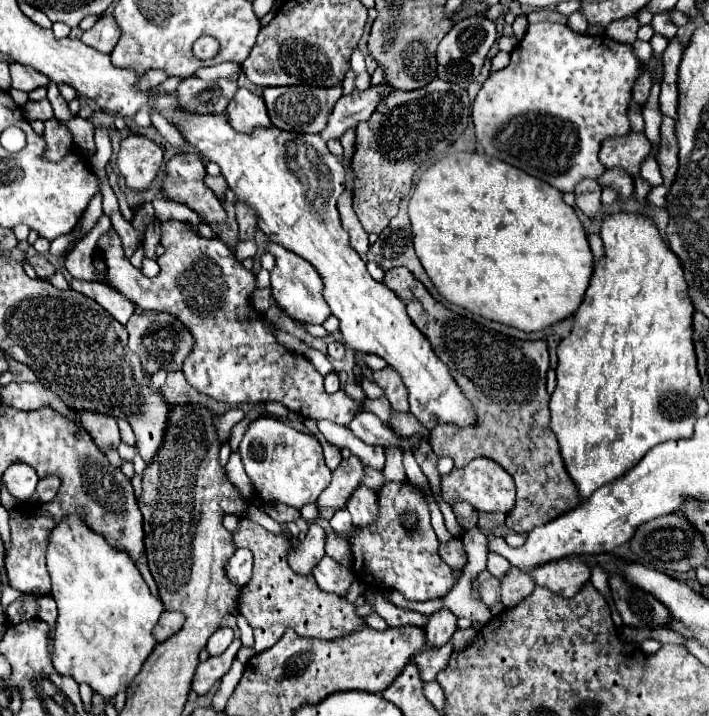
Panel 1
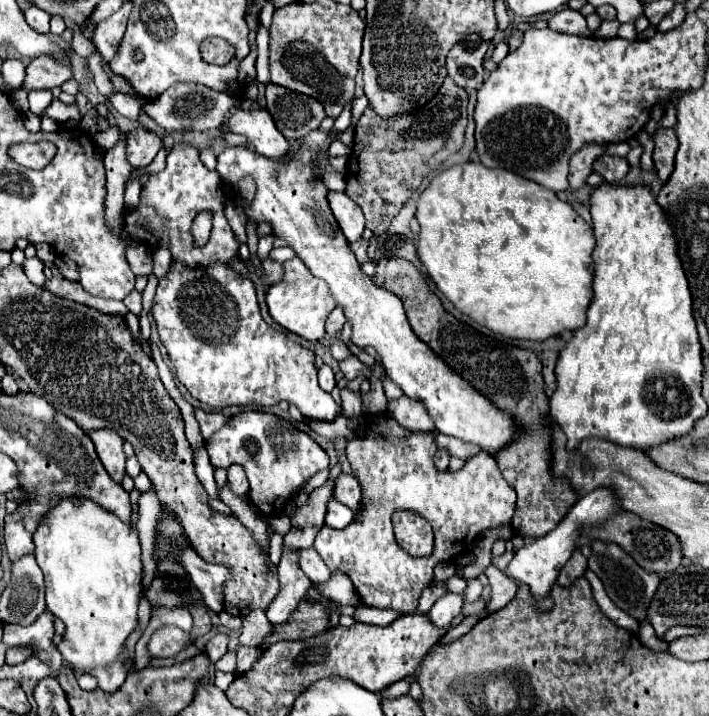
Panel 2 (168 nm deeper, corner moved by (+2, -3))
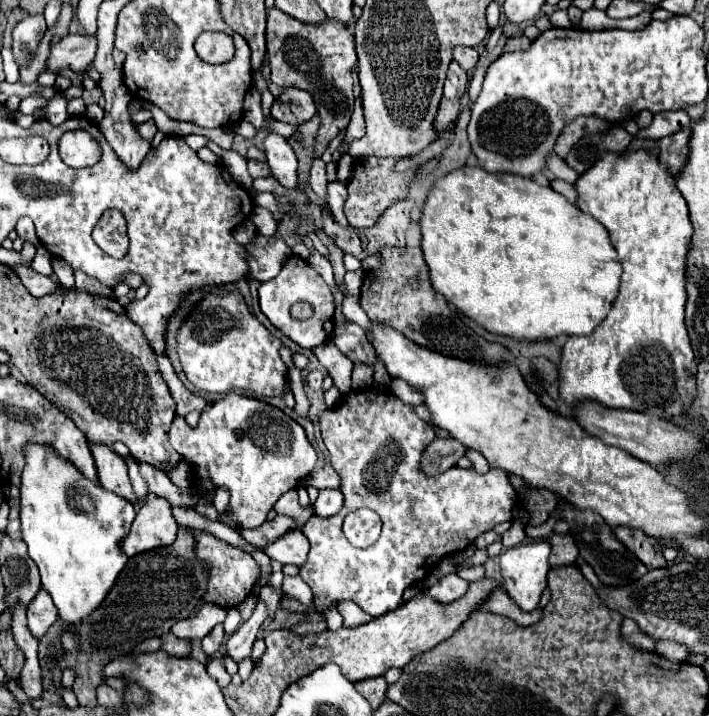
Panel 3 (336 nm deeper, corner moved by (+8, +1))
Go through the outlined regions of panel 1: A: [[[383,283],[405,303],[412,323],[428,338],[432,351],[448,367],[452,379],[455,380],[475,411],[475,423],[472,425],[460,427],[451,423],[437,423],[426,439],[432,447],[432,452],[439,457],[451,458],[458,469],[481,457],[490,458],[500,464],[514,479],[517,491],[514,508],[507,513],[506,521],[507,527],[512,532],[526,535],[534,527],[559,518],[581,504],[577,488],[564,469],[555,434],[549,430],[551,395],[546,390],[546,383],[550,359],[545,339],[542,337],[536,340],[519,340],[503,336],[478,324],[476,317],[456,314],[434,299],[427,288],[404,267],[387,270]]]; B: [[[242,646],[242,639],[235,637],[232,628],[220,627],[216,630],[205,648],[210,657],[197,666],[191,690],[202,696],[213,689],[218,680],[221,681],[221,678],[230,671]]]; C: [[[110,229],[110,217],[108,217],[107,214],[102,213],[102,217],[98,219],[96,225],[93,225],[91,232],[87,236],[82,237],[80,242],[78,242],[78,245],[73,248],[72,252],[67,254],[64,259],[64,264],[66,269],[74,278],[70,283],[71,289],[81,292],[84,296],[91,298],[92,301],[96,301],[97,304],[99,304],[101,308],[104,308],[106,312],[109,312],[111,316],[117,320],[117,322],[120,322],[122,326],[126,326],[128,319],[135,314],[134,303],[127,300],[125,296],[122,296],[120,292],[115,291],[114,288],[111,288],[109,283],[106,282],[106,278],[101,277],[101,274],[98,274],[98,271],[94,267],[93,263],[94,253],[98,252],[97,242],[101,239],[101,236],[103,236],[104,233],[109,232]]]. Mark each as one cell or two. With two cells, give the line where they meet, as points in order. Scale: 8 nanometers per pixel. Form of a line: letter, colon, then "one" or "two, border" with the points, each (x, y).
A: one
B: two, border (234, 636), (226, 649), (218, 655), (210, 656)
C: two, border (74, 279), (90, 281), (105, 282)

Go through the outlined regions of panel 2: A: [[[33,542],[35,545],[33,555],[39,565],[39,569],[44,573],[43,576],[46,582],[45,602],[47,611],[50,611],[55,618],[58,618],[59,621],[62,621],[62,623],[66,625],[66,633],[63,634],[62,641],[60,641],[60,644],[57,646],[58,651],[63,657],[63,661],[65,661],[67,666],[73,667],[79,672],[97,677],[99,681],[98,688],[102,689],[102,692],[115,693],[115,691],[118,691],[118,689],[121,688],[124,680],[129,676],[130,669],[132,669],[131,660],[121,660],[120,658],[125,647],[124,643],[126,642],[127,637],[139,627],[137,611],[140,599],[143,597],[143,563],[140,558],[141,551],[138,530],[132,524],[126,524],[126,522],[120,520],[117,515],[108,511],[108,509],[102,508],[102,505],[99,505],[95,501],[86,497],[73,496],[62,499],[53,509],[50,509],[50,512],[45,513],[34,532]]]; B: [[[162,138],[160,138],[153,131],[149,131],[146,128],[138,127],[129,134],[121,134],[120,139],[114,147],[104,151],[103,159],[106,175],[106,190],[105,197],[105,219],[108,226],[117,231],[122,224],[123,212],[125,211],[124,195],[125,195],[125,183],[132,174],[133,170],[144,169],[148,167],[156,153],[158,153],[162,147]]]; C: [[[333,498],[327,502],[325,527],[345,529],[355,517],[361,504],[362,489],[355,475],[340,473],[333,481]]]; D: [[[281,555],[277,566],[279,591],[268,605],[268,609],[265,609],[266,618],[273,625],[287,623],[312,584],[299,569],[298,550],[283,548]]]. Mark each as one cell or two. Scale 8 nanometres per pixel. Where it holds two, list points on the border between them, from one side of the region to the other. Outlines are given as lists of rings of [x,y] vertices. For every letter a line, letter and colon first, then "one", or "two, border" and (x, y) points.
A: one
B: two, border (127, 134), (125, 155), (133, 169)
C: two, border (333, 498), (349, 506), (355, 512)
D: one

